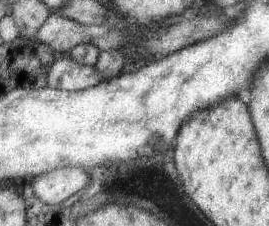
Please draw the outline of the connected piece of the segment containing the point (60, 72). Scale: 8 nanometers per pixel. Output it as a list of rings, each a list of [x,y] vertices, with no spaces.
[[[71,58],[55,60],[47,74],[47,87],[66,92],[84,90],[106,81],[98,69],[79,65]]]

